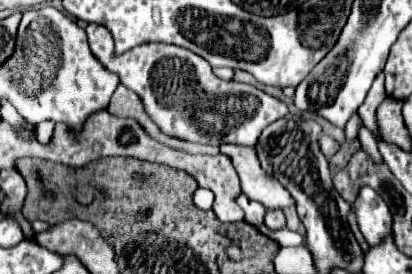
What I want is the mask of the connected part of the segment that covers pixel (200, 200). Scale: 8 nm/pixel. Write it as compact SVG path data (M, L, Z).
M198 188L196 194L194 194L194 202L196 202L198 208L210 210L212 204L214 204L214 192L212 190L204 190L204 188Z

